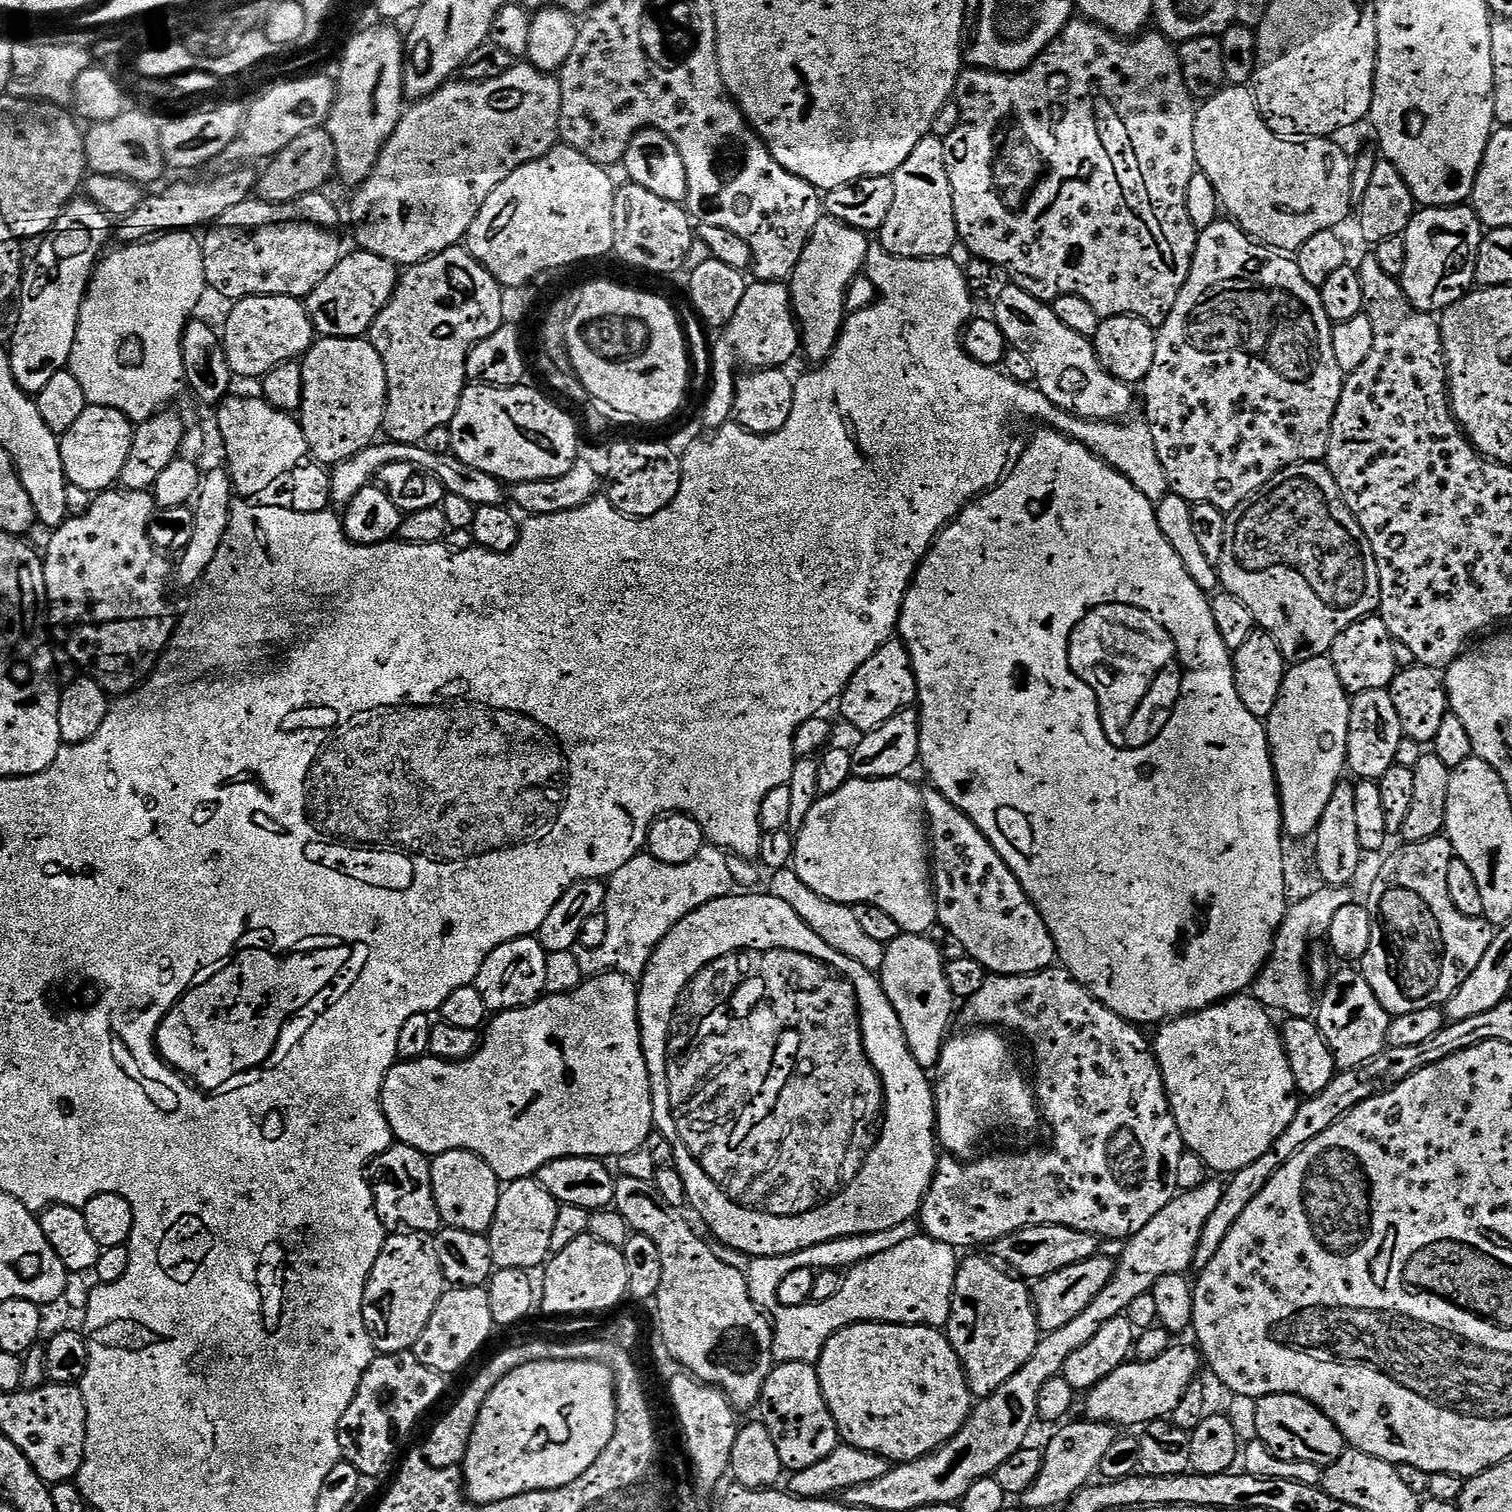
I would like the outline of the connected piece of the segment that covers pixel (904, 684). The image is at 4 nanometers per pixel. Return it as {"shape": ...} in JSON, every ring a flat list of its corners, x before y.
{"shape":[[893,638,880,645,873,656,858,666,854,678,850,678,846,690,839,698,838,709,857,728,857,733,863,734,890,722,894,714,913,707,917,700,918,687,908,646,903,639]]}

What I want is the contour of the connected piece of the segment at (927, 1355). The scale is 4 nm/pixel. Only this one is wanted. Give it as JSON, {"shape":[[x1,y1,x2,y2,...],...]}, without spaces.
{"shape":[[875,1322,852,1324,848,1328,838,1330,838,1334,834,1334,828,1339,815,1369,830,1414,834,1418,837,1430,840,1431,841,1441,847,1447,866,1450,870,1454,878,1454,889,1460,893,1465,911,1464,914,1460,920,1460,924,1456,930,1456,937,1452,940,1447,954,1439,958,1430,962,1430,962,1426,968,1421,968,1415,974,1407,974,1397,968,1385,968,1375,964,1373,964,1367,954,1350,954,1346,941,1329,930,1328,926,1324,878,1324]]}

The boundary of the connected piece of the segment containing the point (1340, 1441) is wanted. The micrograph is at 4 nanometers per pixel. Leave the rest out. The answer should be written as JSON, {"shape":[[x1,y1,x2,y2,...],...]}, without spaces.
{"shape":[[1290,1394,1262,1396,1257,1400,1257,1436,1271,1452,1283,1460,1297,1460,1327,1466,1346,1451,1344,1434,1309,1400]]}

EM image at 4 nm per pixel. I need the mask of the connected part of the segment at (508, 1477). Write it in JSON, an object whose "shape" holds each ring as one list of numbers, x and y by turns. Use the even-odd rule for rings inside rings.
{"shape":[[553,1358,518,1366,514,1374,506,1374,506,1378,494,1386,494,1394,490,1394,486,1406,482,1406,478,1426,462,1465,467,1495,475,1503,493,1504,523,1492,566,1486,594,1466,598,1454,606,1450,615,1429,616,1377,607,1364,598,1360]]}

